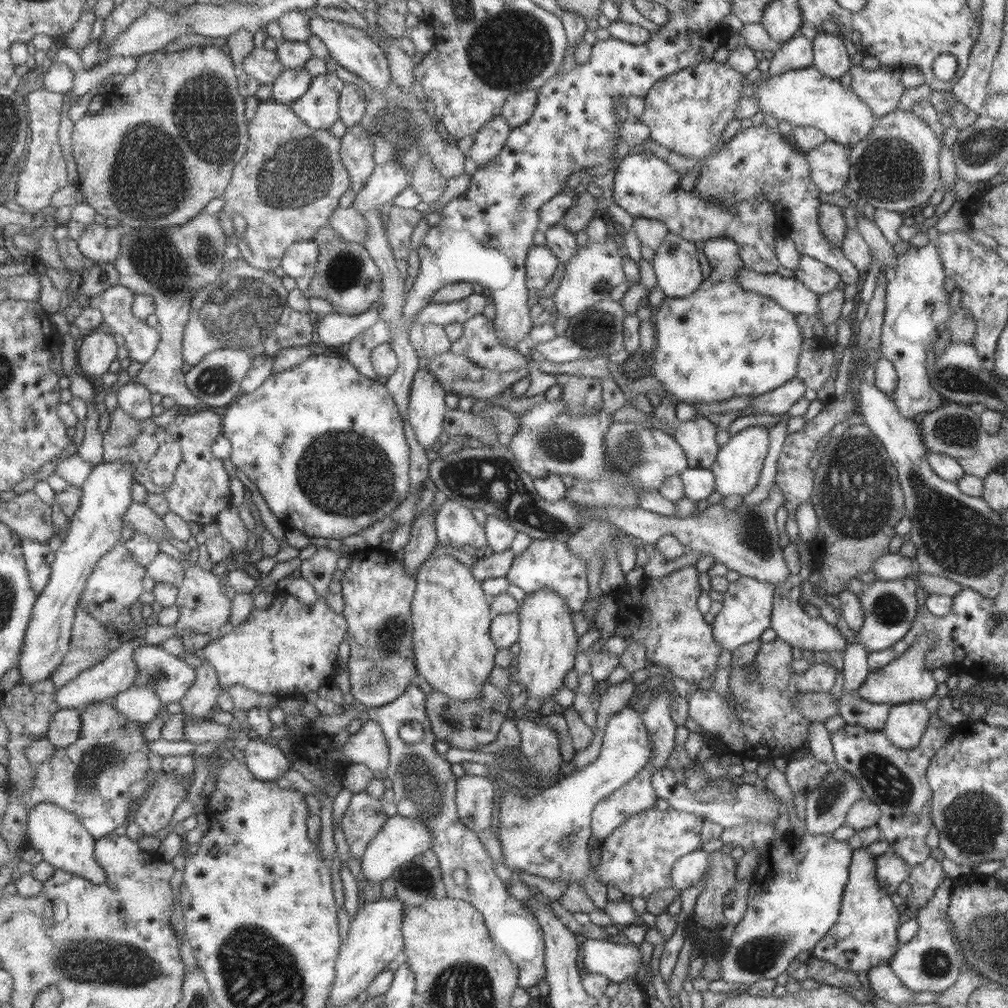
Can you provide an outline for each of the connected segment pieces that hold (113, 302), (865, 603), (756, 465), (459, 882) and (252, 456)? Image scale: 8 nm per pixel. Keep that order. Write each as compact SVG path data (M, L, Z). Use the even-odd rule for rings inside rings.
M119 284L108 288L100 295L90 297L89 306L99 309L104 314L104 322L106 325L113 332L116 332L124 338L126 341L125 345L129 348L130 360L135 360L135 362L145 365L156 354L162 337L158 327L151 328L145 320L141 320L133 314L135 297L136 293L128 286Z
M909 577L889 581L876 578L864 586L860 596L857 596L863 608L863 622L857 631L857 637L868 652L890 648L904 637L917 614L915 592L917 592L916 582Z
M748 426L730 435L725 445L719 447L710 472L715 478L715 488L722 498L730 494L747 494L760 478L760 471L769 450L770 432L765 426Z
M413 682L396 701L388 705L370 707L354 700L353 704L346 705L346 709L337 716L323 714L316 718L313 721L314 728L318 732L334 736L347 728L354 718L361 718L363 712L368 714L370 720L381 726L388 738L390 746L388 778L393 782L394 802L398 807L398 815L407 818L424 818L425 824L433 832L435 841L432 850L437 854L442 867L447 897L470 902L484 914L494 942L520 969L520 986L523 989L537 986L542 978L547 981L546 940L541 923L526 903L509 896L509 888L497 876L493 868L495 862L491 860L485 844L459 818L456 801L459 778L453 774L451 762L444 754L439 754L435 750L435 742L438 738L428 713L428 696L419 688L417 682ZM409 722L421 722L425 726L427 736L423 742L407 744L399 738L401 726Z
M314 354L307 361L297 367L285 370L282 374L279 372L271 374L271 377L259 389L253 393L245 393L228 408L224 416L223 435L231 442L232 447L229 466L237 467L251 483L255 484L285 532L300 530L310 537L344 539L347 536L359 534L361 530L369 528L371 524L383 520L385 516L392 515L407 500L407 494L411 493L411 478L409 476L412 452L405 434L405 424L401 418L401 412L399 412L399 406L396 406L395 399L385 385L361 374L359 368L345 357ZM341 436L345 438L345 442L339 440Z

